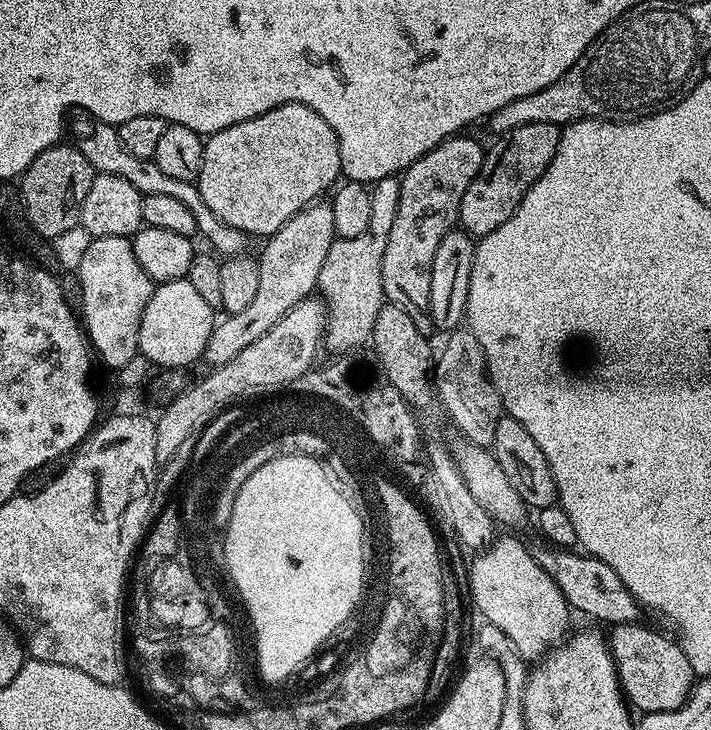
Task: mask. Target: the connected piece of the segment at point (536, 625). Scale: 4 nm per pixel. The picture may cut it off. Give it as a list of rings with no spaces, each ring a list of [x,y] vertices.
[[[499,536],[469,566],[468,588],[472,591],[477,610],[484,615],[483,619],[498,626],[498,630],[510,638],[513,649],[521,657],[536,662],[545,655],[546,649],[553,643],[551,640],[563,630],[570,605],[554,578],[542,570],[533,549],[528,549],[522,541],[512,536]]]

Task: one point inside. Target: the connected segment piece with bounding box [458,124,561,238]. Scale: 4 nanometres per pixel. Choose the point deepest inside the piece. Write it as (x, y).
(518, 157)

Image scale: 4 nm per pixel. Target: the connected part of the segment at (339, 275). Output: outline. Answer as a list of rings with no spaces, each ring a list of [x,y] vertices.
[[[387,176],[376,181],[370,188],[370,222],[366,230],[356,238],[337,239],[326,253],[326,262],[322,262],[322,270],[318,274],[316,287],[323,303],[332,308],[330,325],[329,353],[352,352],[369,343],[368,328],[375,324],[379,311],[384,308],[386,297],[382,286],[382,254],[386,252],[386,238],[394,226],[394,214],[398,214],[398,198],[400,197],[400,181],[396,176]]]

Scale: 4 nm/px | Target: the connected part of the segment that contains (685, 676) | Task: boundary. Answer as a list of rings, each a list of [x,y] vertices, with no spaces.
[[[640,622],[617,624],[611,632],[612,636],[607,637],[608,647],[612,649],[612,657],[616,663],[616,676],[620,680],[620,687],[629,705],[640,714],[669,712],[681,708],[692,694],[694,673],[686,654],[675,639],[671,635],[663,636],[652,628],[643,628]]]

